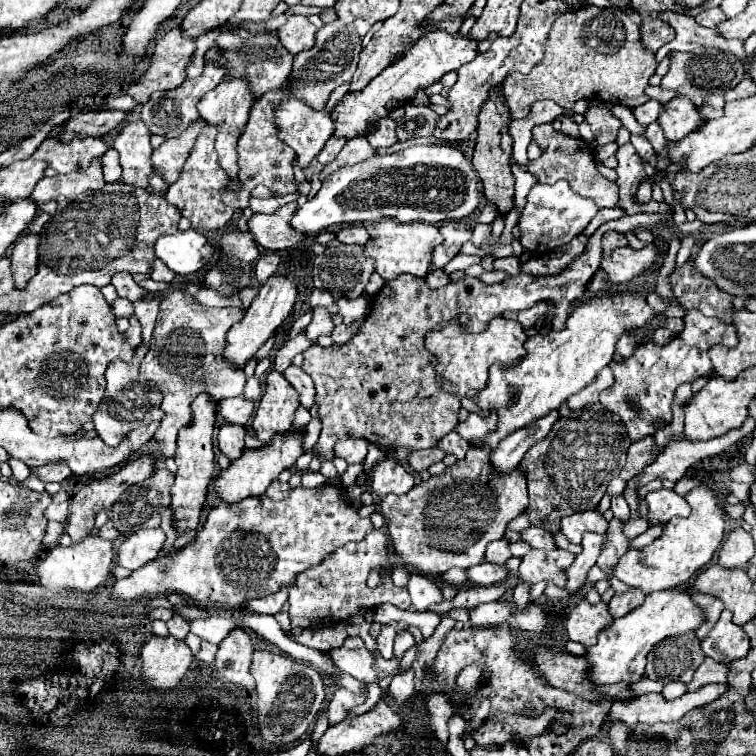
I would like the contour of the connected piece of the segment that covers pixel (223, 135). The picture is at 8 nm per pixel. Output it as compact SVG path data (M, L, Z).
M225 79L217 89L209 91L201 103L197 105L199 113L201 113L201 119L207 121L209 125L217 127L219 133L215 137L215 149L217 149L217 155L219 155L219 165L225 169L225 173L229 175L229 191L237 191L237 187L241 187L239 179L237 179L237 173L239 173L239 165L237 165L237 141L239 141L239 135L243 133L245 125L247 125L247 117L249 117L249 111L253 107L253 99L251 99L251 91L249 91L249 83L245 83L245 79Z

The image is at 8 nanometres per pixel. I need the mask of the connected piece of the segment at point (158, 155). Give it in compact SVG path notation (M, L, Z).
M197 121L193 127L189 127L189 131L185 131L183 135L179 135L177 139L167 139L165 143L161 143L153 155L151 155L151 163L157 175L163 177L163 181L167 185L175 183L183 171L183 165L191 153L191 147L199 135L199 129L205 127L207 123Z

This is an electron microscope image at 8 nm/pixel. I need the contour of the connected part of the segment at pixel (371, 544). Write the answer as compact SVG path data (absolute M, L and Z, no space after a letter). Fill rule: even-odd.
M373 529L365 535L363 541L359 543L347 543L345 547L337 549L325 563L319 563L317 567L311 567L309 571L301 573L297 577L297 583L289 587L289 617L295 627L307 629L307 627L319 627L319 625L329 625L329 623L343 623L349 617L357 615L363 609L375 609L377 605L383 603L393 603L399 609L411 609L411 599L409 593L397 585L393 585L391 577L385 577L379 581L375 589L367 587L367 577L371 569L375 571L385 571L391 575L393 559L391 559L391 547L389 547L389 537Z

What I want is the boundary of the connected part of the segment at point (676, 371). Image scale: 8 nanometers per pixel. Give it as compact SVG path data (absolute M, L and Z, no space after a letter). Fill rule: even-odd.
M693 309L685 313L685 329L675 335L673 341L667 345L655 345L653 341L647 341L645 345L637 347L633 357L625 359L623 363L611 363L611 371L615 373L615 383L613 387L605 389L601 393L601 405L617 415L621 415L629 437L633 441L653 435L655 433L655 421L665 419L667 423L671 421L671 403L673 403L673 393L679 385L683 383L693 383L697 377L711 377L713 375L713 365L709 361L707 351L711 345L727 345L735 347L739 343L737 331L733 325L725 325L717 317L705 317L701 312ZM637 397L639 399L639 409L633 409L627 399Z

